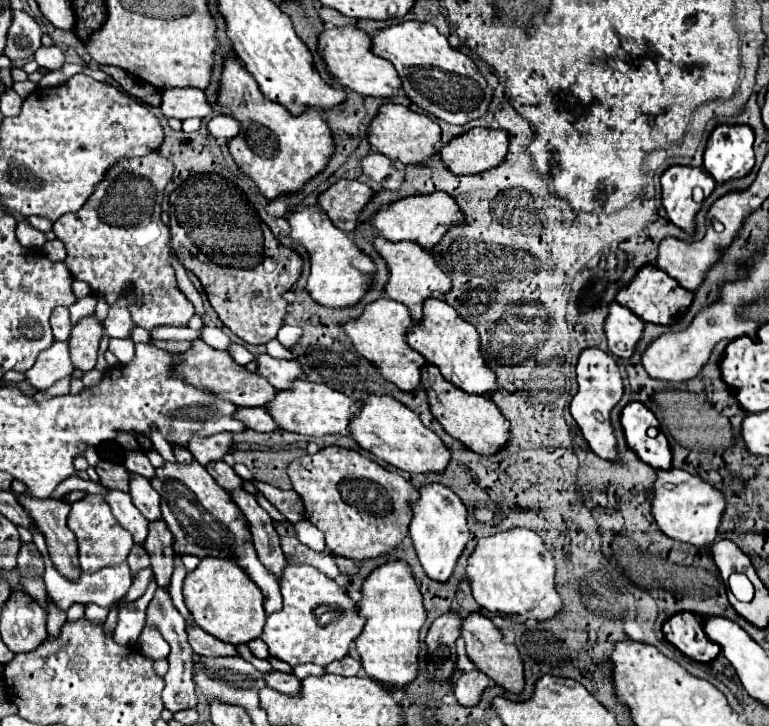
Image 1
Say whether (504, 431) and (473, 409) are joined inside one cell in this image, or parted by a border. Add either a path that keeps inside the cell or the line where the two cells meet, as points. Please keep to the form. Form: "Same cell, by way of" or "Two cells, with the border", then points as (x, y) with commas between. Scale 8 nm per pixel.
Same cell, by way of (489, 416)

